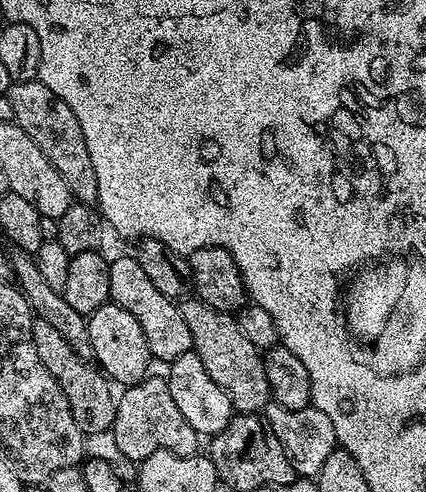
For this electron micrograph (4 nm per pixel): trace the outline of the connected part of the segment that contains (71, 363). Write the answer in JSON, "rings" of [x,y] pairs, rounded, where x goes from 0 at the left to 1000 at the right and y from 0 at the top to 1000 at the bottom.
{"rings":[[[96,642],[82,644],[75,659],[75,699],[85,699],[85,724],[94,724],[94,740],[103,740],[103,748],[122,756],[131,780],[141,780],[195,884],[258,874],[277,827],[270,795],[258,795],[261,770],[218,734],[190,728],[169,699],[160,699],[160,691],[150,691],[150,683],[141,683],[141,675],[131,675],[131,667],[122,667],[122,659],[113,659],[113,650]]]}

